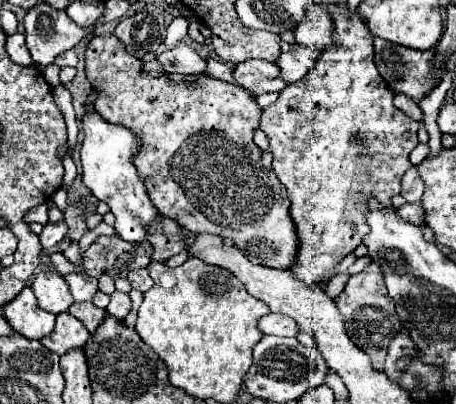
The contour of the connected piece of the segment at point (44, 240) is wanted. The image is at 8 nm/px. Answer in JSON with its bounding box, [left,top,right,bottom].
[40,222,66,250]

